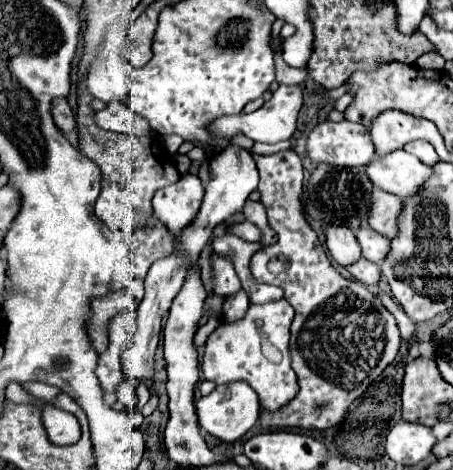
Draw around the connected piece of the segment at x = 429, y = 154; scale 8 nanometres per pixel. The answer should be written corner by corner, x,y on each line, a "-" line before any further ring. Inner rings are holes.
413,140
413,142
407,142
405,146
403,146
403,150
405,152
409,152
409,154
415,154
423,164
427,164
427,166
433,166
433,164
437,164
437,154
435,154
435,150
433,150
433,146
427,142
427,140

